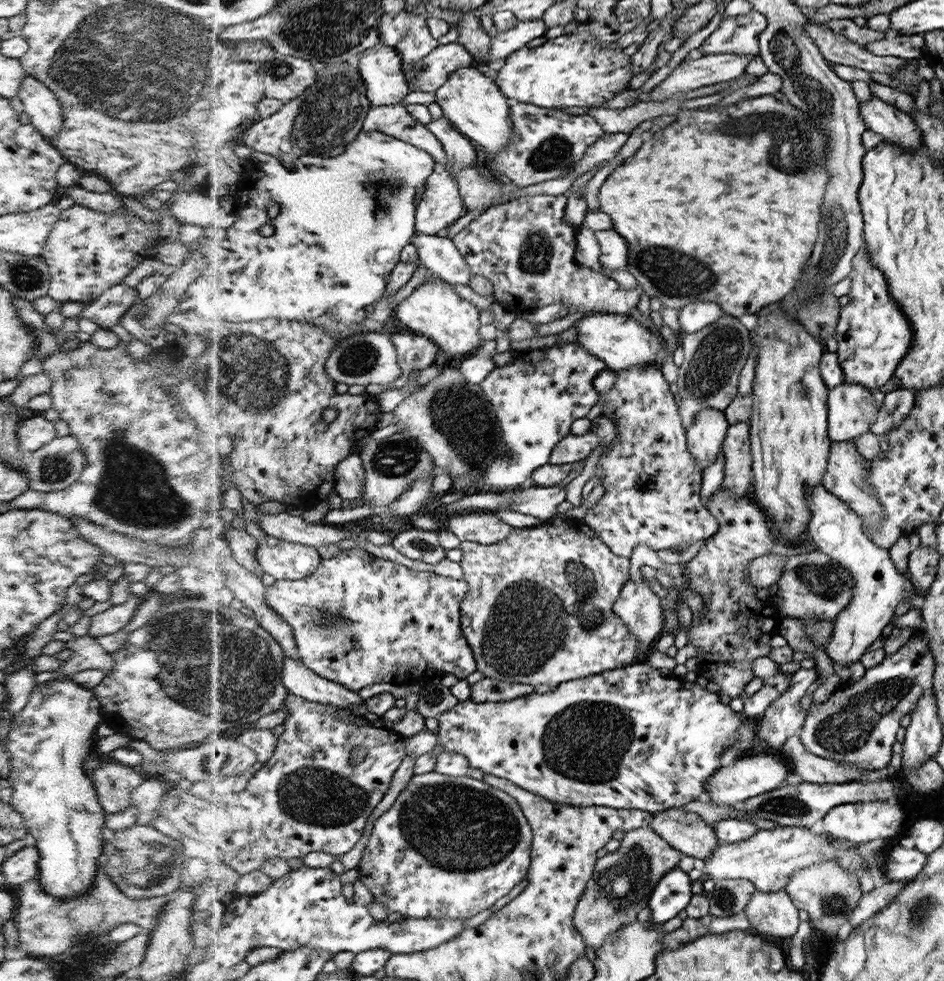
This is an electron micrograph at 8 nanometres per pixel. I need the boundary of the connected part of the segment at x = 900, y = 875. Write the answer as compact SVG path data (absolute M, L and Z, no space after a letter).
M893 847L889 857L884 860L882 870L890 876L891 881L910 881L927 865L927 854L916 847Z

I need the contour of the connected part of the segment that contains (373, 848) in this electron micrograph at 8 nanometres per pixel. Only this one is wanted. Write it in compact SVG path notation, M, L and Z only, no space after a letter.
M435 771L414 777L396 804L379 818L358 869L374 900L390 907L394 917L464 921L490 908L527 876L531 840L529 822L513 795L470 775L450 777Z

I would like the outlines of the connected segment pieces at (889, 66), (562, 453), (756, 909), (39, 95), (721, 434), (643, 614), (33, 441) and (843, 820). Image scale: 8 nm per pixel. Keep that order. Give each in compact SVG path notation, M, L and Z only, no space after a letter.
M807 22L804 24L804 30L818 46L823 58L830 64L846 64L868 73L894 74L894 72L900 72L908 61L894 56L874 55L864 46L855 44L842 34L835 34L824 26Z
M588 432L582 436L570 434L554 446L554 450L550 452L552 454L549 463L556 465L575 464L583 458L588 458L598 446L600 446L600 437L595 432Z
M785 890L757 891L743 912L752 928L776 938L794 936L800 924L798 907Z
M25 74L24 81L18 89L18 97L24 105L30 123L39 130L47 140L55 138L64 124L62 104L42 82Z
M705 408L688 427L685 432L688 436L688 451L692 454L693 462L702 468L702 471L721 453L729 426L724 411Z
M630 579L622 585L616 602L616 613L639 640L639 648L645 653L652 652L652 642L662 634L662 606L660 598L650 588L648 582Z
M36 413L33 417L21 420L17 430L20 448L26 454L31 454L46 446L57 437L53 424L54 422L45 419L42 413Z
M896 800L887 801L858 801L855 803L844 803L831 808L822 819L826 833L831 837L854 842L856 845L870 842L870 840L890 839L894 836L904 820L904 812L896 804Z

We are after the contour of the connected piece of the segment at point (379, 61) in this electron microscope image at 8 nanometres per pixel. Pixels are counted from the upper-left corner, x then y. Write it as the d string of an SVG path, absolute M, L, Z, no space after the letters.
M384 43L368 50L360 60L360 73L368 85L372 106L402 104L412 92L398 49Z

